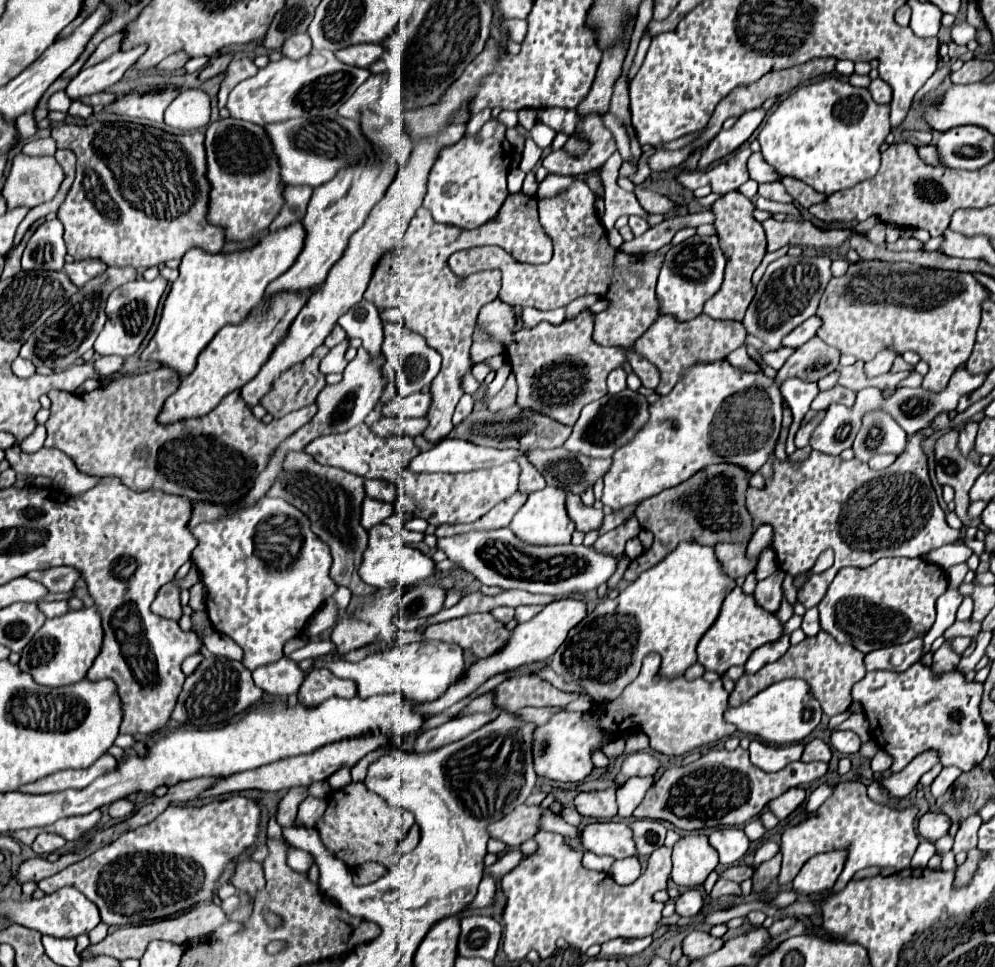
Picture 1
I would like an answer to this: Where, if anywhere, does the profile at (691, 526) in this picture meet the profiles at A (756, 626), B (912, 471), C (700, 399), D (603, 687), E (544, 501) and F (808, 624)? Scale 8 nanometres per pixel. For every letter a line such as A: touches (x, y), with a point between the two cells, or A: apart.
A: apart
B: touches (747, 509)
C: touches (696, 473)
D: touches (667, 554)
E: apart
F: apart

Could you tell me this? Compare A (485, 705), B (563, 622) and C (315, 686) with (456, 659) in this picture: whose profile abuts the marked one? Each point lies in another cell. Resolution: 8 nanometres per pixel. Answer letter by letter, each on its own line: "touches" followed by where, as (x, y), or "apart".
A: apart
B: touches (448, 689)
C: touches (339, 677)

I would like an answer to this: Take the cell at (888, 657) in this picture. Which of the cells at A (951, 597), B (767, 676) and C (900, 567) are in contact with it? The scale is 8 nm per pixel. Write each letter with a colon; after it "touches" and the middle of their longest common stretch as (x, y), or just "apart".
A: touches (922, 646)
B: touches (864, 663)
C: touches (894, 645)

